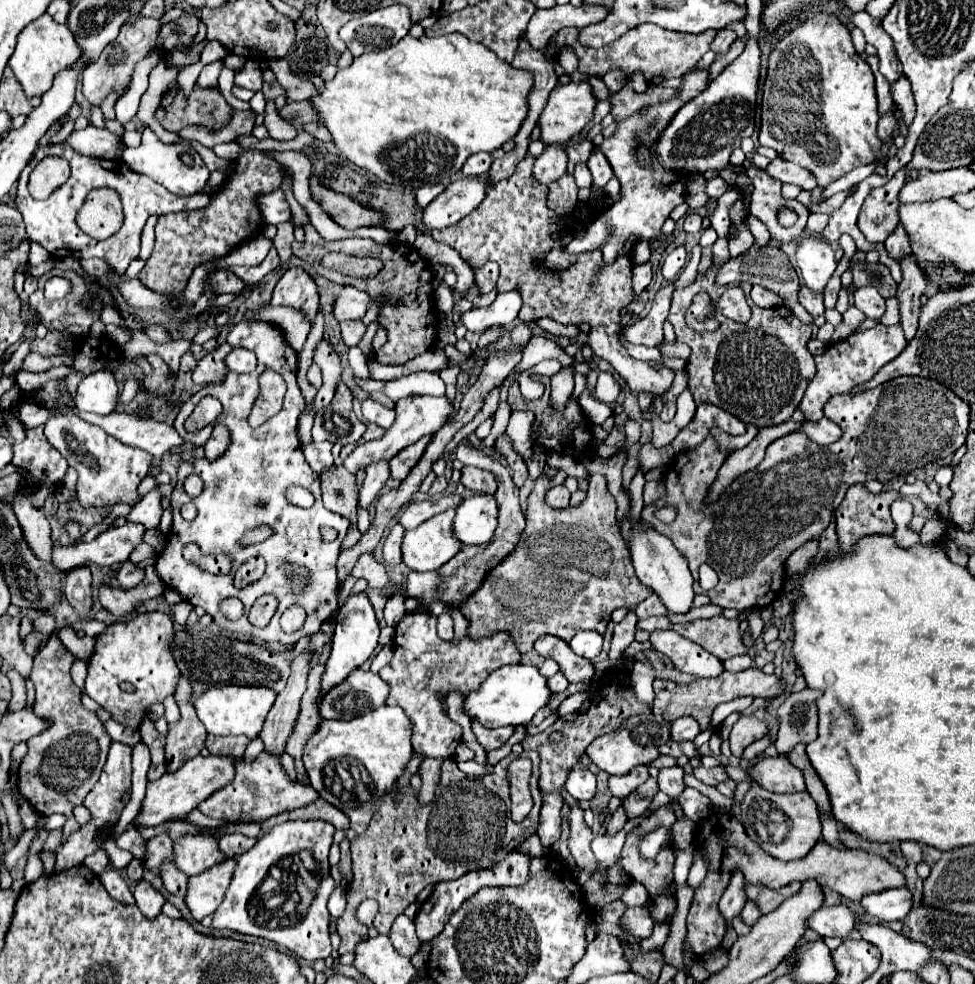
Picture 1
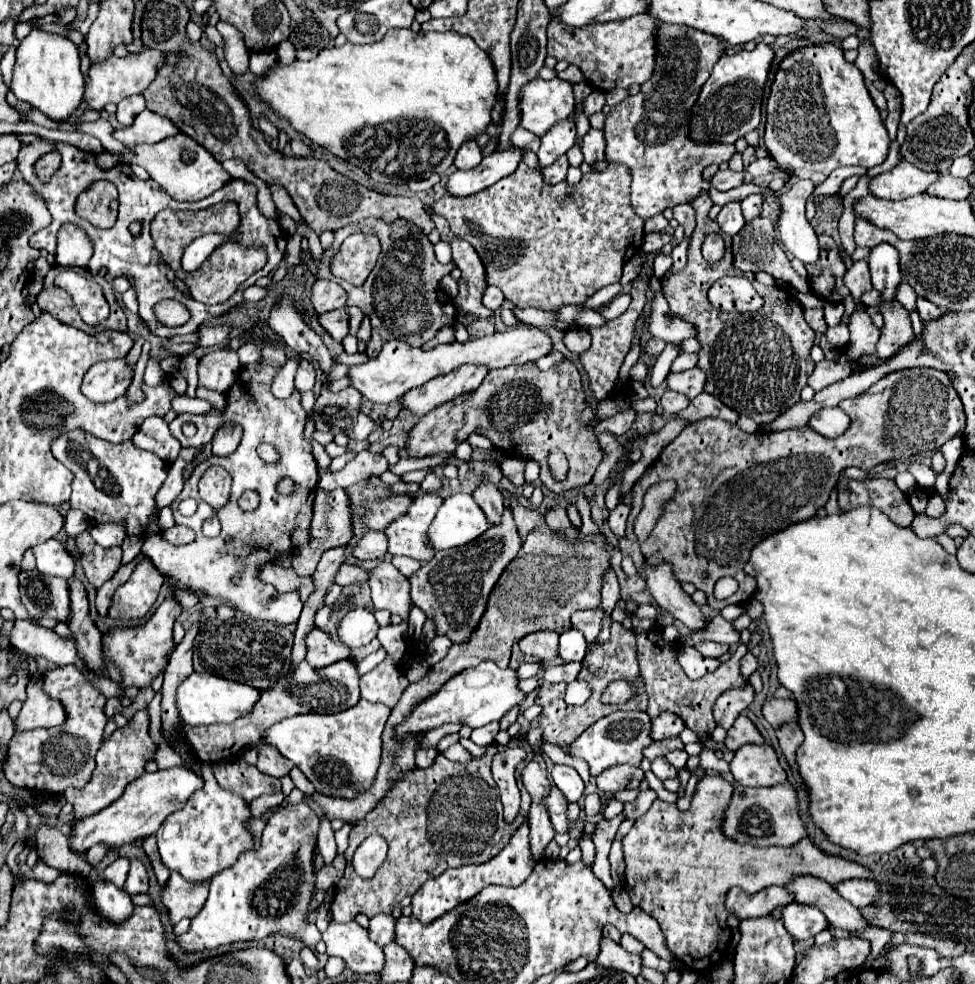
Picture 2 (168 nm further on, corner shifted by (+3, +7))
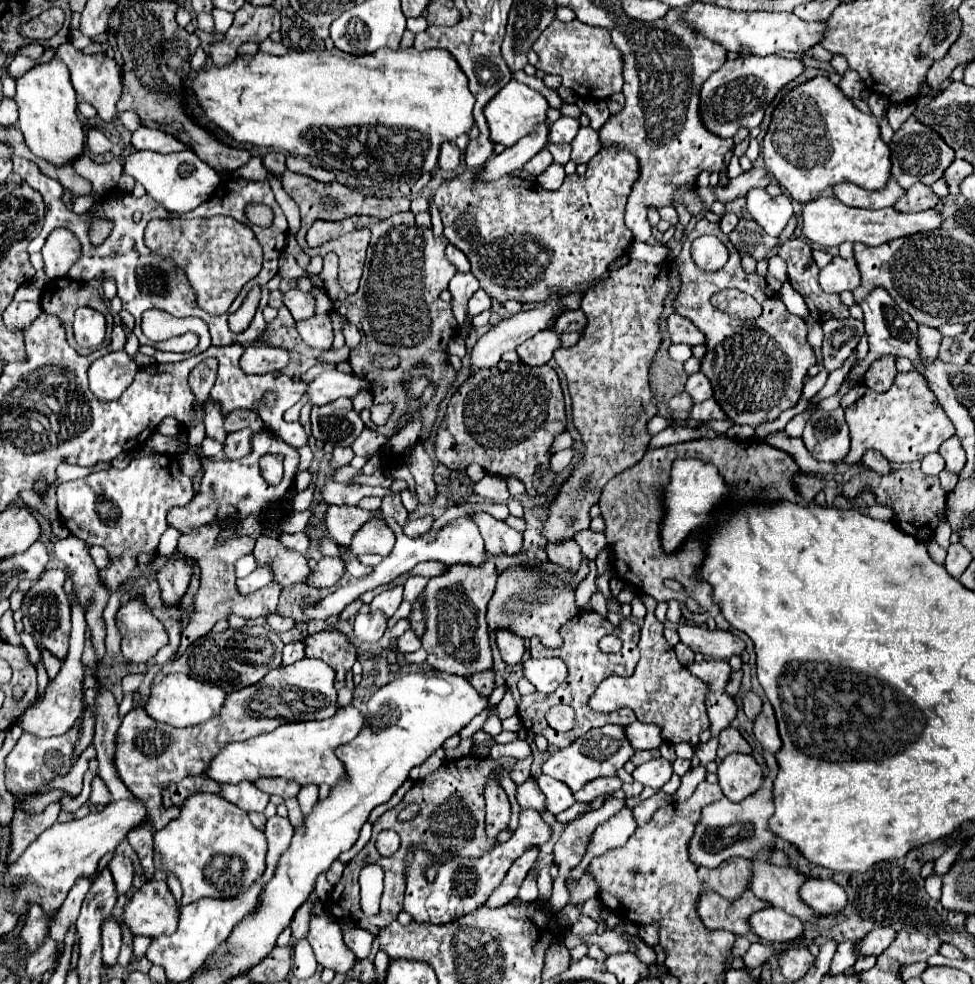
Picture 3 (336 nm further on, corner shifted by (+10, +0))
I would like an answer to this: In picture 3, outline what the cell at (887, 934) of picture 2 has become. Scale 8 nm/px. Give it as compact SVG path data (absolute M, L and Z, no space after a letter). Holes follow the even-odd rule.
M757 942L751 945L748 952L743 956L743 961L745 965L757 968L766 962L771 955L778 952L772 945Z

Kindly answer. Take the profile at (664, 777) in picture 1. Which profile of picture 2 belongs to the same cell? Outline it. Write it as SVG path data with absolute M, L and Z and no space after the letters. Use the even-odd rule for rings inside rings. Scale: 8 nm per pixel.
M655 758L651 762L651 772L659 778L659 780L667 780L667 778L675 778L677 770L665 760L665 758Z

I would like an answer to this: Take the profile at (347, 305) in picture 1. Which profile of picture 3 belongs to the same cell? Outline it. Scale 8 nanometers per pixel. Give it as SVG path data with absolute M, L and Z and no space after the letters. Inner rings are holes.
M290 289L284 293L284 307L292 313L296 321L308 319L314 315L314 303L316 299L310 293L302 293L300 289Z

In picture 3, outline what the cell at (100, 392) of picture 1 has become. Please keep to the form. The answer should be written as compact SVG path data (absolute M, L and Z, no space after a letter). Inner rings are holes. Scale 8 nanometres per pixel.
M114 351L96 359L90 369L90 389L100 399L118 399L134 381L138 365L126 351Z

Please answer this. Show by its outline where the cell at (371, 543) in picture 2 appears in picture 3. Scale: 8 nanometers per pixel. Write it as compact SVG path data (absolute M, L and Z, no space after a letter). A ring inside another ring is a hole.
M322 557L318 561L318 565L310 571L306 585L308 587L316 587L316 589L332 587L334 583L338 583L338 579L342 575L344 575L344 561L342 561L342 557L338 557L338 559Z

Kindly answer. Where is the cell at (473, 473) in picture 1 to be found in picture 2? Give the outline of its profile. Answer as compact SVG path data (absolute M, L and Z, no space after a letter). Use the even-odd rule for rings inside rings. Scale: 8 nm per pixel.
M487 476L481 478L481 484L475 488L473 498L475 498L477 504L481 504L481 508L483 508L485 516L487 516L489 524L497 524L497 520L501 520L503 496L501 496L501 492L497 490L497 486Z

